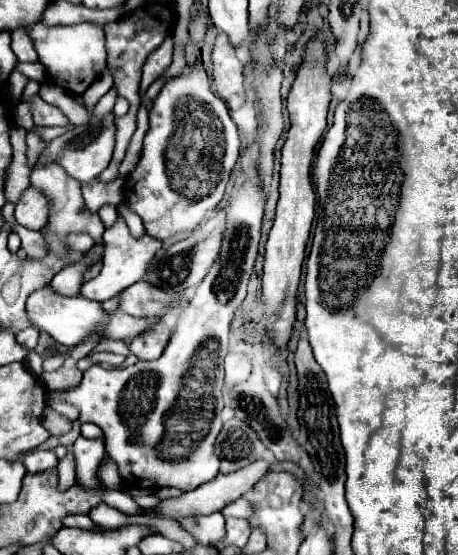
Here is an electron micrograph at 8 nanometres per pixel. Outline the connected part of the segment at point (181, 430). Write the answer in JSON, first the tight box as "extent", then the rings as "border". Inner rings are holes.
{"extent":[61,167,267,491],"border":[[[253,167],[249,173],[239,175],[233,199],[227,205],[227,227],[221,243],[221,251],[209,269],[207,277],[197,285],[193,299],[187,307],[179,311],[179,317],[173,327],[173,335],[163,355],[155,361],[137,361],[131,367],[121,369],[103,369],[101,365],[93,365],[83,373],[83,381],[79,387],[69,389],[61,395],[61,399],[79,409],[81,423],[95,423],[105,433],[107,455],[115,459],[119,465],[119,475],[127,485],[141,489],[157,489],[157,487],[175,487],[181,491],[191,491],[219,473],[219,459],[213,453],[213,443],[221,431],[221,387],[223,387],[223,359],[227,353],[227,337],[231,331],[231,323],[235,311],[241,307],[247,295],[247,283],[253,275],[255,259],[259,253],[261,239],[261,219],[265,209],[267,193],[261,187],[261,177]],[[153,419],[147,435],[141,433],[141,425]]]}

